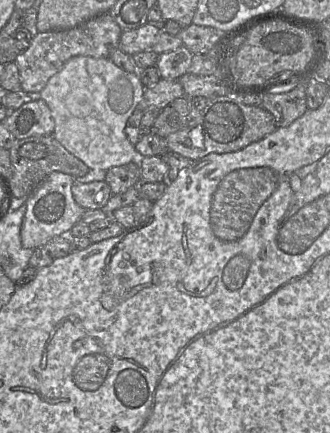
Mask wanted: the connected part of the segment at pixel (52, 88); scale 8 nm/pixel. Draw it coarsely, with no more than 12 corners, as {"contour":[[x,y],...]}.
{"contour":[[70,58],[40,91],[53,136],[90,169],[138,161],[125,127],[145,86]]}

